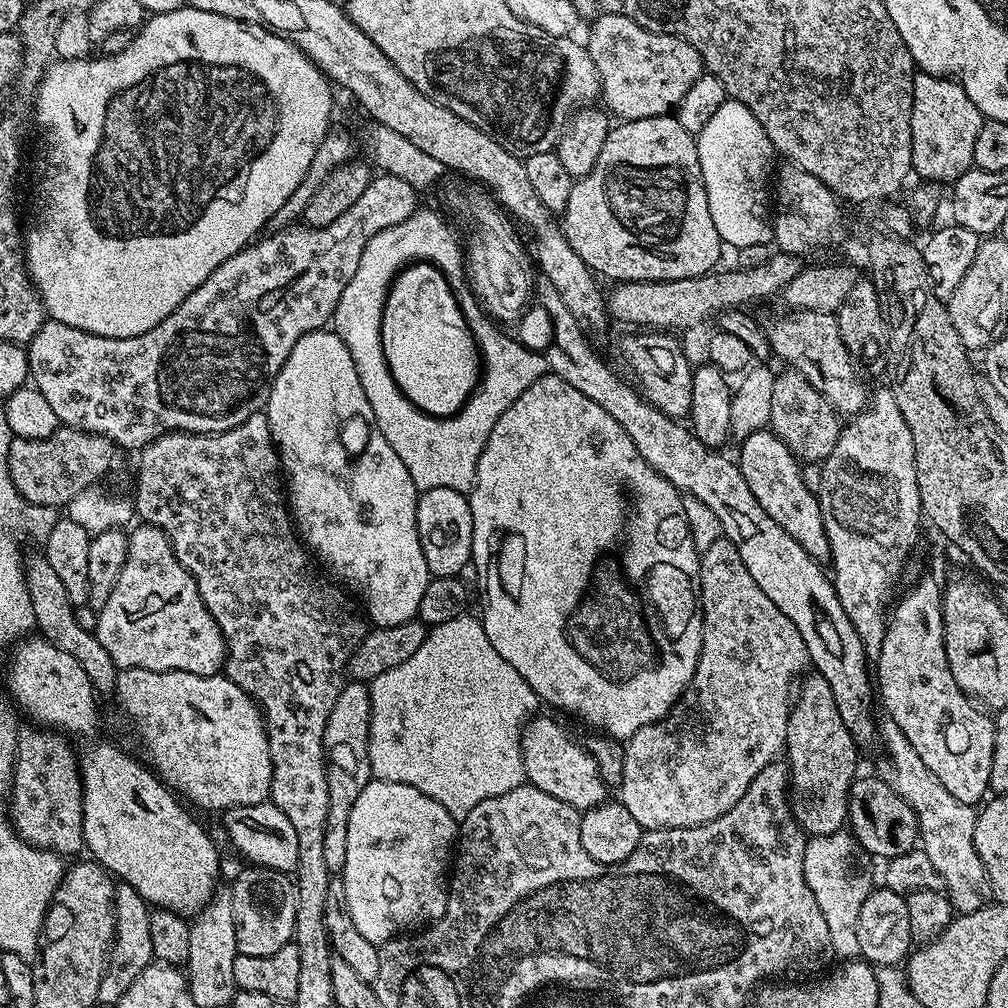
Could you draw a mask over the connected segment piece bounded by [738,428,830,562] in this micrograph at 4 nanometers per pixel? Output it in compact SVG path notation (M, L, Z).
M768 428L758 430L745 440L739 441L738 448L739 468L759 505L802 546L803 550L806 550L808 555L819 562L827 561L830 553L824 519L820 513L820 501L817 493L808 489L805 473L800 473L801 465L791 450Z

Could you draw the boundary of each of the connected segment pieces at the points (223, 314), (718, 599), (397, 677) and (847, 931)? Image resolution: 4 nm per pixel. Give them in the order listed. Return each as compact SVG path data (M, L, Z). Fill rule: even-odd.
M387 174L373 175L372 181L362 190L362 198L342 214L342 218L334 218L328 226L313 228L304 222L297 222L290 225L289 228L278 228L261 235L255 242L249 243L247 248L242 249L238 254L226 258L198 290L194 290L186 299L180 303L175 310L166 317L158 326L146 330L146 334L138 334L130 338L106 338L98 334L90 334L86 330L78 330L74 326L66 326L62 322L48 318L34 334L34 338L26 346L26 355L28 358L28 375L31 383L50 402L57 421L63 427L77 428L83 432L93 432L99 436L105 436L112 441L117 449L133 448L139 450L145 448L150 442L154 442L158 437L163 436L165 432L225 432L234 426L242 426L246 418L255 412L264 412L268 403L268 392L272 388L272 380L282 370L286 358L290 358L290 350L294 350L294 342L311 332L319 332L325 327L324 324L333 319L336 315L336 307L342 298L342 290L354 278L354 270L358 270L358 262L374 234L386 230L390 226L398 226L398 222L406 222L418 210L416 204L417 189L410 186L397 176Z
M725 538L714 542L714 546L710 546L710 550L706 550L701 555L700 607L698 611L704 616L702 622L702 650L698 658L698 666L692 675L692 681L688 683L688 688L684 691L682 697L683 703L686 702L688 705L685 708L677 706L664 719L655 720L650 726L642 726L642 730L635 732L624 744L624 769L622 770L622 782L618 785L618 792L620 792L618 793L618 799L620 803L626 806L626 810L630 810L634 822L638 822L638 826L642 830L655 830L658 828L695 830L702 827L703 824L709 824L714 818L726 814L726 810L734 807L742 798L742 794L746 794L750 782L754 782L754 778L758 778L760 771L768 764L773 763L779 757L776 756L779 752L781 755L785 751L788 709L794 700L794 681L810 664L806 644L803 642L797 626L794 626L794 623L786 618L786 614L782 614L781 610L778 610L778 607L770 602L770 598L758 588L758 583L754 582L749 571L746 570L746 566L739 558L738 550Z
M479 619L467 620L435 625L402 666L378 674L368 689L372 707L368 749L373 777L414 786L414 790L422 790L434 802L442 802L457 818L470 814L478 802L498 798L498 794L525 783L521 733L538 705L536 692L526 678L490 646L483 623ZM468 655L472 655L472 660L464 660Z
M844 830L829 836L813 836L804 845L806 882L818 902L818 910L822 910L822 918L826 918L826 930L830 930L832 951L837 957L840 955L840 958L860 956L856 934L858 910L874 888L870 877L863 876L860 872L848 873L848 859L857 848L855 839Z

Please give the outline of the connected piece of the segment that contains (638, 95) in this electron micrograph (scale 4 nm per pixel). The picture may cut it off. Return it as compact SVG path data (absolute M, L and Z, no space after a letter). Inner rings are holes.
M604 12L591 24L592 33L586 39L586 47L600 79L603 107L613 117L620 116L616 118L621 121L669 115L705 71L698 50L694 50L690 42L664 32L646 30L629 16Z

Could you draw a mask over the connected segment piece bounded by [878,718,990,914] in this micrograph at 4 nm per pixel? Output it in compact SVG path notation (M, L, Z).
M887 718L878 724L878 740L884 743L884 752L888 755L888 785L910 806L916 815L920 831L919 847L923 848L926 858L934 865L934 870L942 874L944 892L957 913L963 914L983 908L990 900L988 875L974 850L974 822L978 812L975 807L966 802L958 802L930 770L922 763L922 758L914 751L914 746L906 742L906 736L895 722Z

